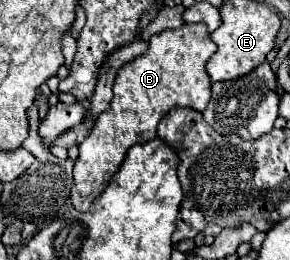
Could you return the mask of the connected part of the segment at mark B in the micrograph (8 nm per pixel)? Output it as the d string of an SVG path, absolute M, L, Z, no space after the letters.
M184 24L176 30L164 30L162 34L156 34L150 38L150 48L140 58L124 64L114 80L114 98L110 102L110 108L102 112L96 120L96 126L90 130L86 140L80 144L80 156L74 166L74 186L70 202L78 212L88 212L92 200L100 196L100 192L108 186L110 178L120 168L122 160L126 158L126 152L134 144L142 144L156 138L156 126L158 122L176 106L186 106L196 112L204 112L208 100L210 100L210 78L206 74L206 62L216 52L216 44L210 40L210 34L206 32L204 24Z

